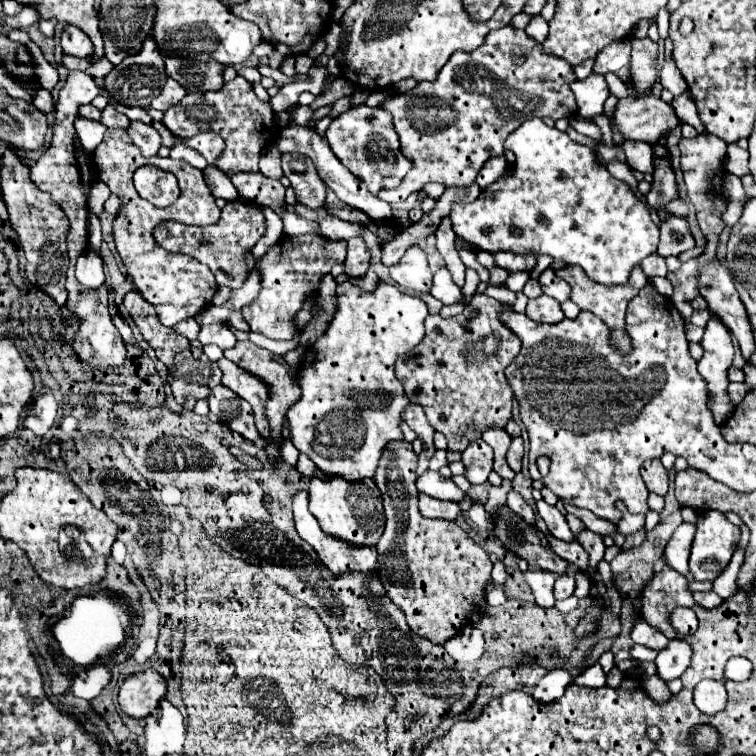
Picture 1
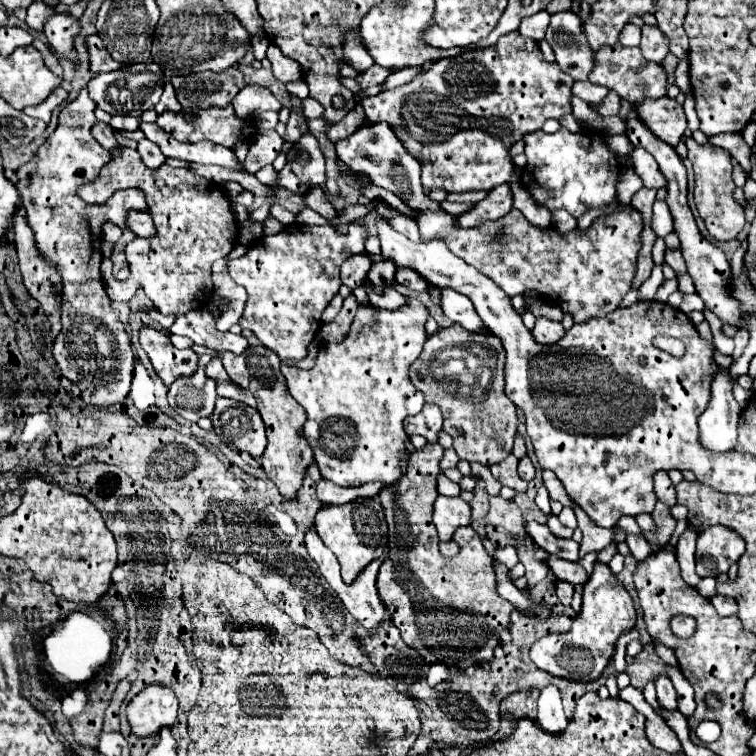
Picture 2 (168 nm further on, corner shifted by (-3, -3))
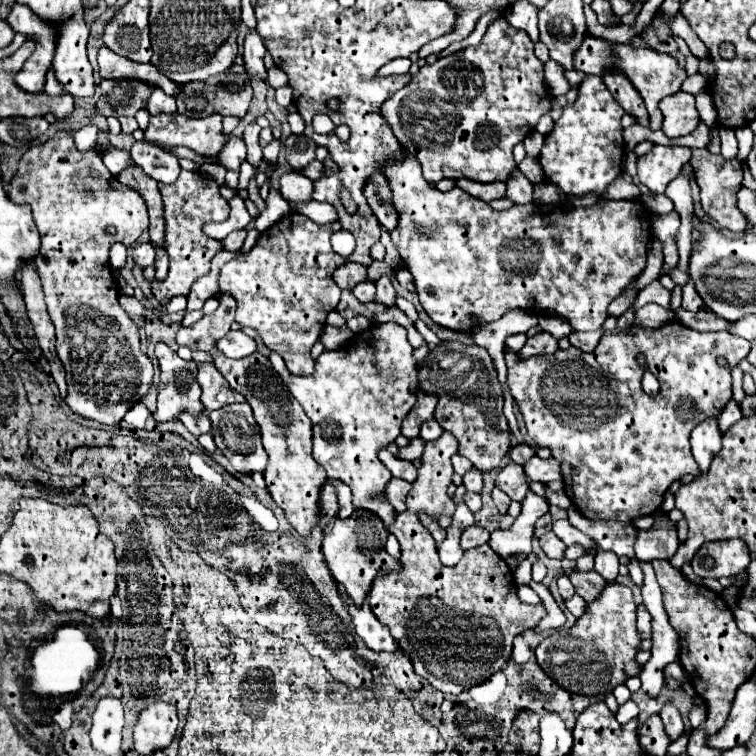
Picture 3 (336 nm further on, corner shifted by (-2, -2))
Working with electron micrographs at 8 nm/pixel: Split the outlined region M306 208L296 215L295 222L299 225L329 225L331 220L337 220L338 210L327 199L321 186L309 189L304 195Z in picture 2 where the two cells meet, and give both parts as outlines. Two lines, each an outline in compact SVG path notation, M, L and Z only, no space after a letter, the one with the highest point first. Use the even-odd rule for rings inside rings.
M316 186L309 189L308 194L304 195L306 201L306 207L313 208L313 211L317 211L320 215L323 215L327 222L331 220L337 220L339 217L338 210L333 207L331 201L327 199L321 186Z
M306 207L296 215L295 222L299 223L299 225L329 225L330 222L327 222L327 219L317 213L317 211L313 211L313 208Z

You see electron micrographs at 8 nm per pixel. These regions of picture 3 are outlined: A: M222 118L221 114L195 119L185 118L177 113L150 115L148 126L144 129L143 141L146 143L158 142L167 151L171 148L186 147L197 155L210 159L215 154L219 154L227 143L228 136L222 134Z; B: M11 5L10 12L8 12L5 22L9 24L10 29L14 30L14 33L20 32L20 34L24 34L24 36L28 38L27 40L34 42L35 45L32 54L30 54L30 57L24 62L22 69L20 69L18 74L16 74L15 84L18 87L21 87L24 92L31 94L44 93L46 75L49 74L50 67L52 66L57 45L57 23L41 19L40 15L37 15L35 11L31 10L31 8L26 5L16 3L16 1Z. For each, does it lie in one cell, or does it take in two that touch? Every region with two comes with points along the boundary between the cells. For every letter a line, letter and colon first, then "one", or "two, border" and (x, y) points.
A: one
B: one

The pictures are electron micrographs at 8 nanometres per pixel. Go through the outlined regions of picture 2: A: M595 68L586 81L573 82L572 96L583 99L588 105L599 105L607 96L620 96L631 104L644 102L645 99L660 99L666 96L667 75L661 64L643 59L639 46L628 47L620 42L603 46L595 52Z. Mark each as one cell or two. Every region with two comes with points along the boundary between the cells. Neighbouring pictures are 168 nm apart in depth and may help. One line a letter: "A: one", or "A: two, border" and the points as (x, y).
A: two, border (588, 80), (606, 86), (611, 93)

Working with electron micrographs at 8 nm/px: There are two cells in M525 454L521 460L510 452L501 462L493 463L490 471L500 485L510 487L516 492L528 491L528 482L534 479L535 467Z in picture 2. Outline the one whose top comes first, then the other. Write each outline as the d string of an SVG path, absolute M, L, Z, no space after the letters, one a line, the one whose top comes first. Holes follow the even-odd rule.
M510 452L501 462L491 464L490 471L500 485L510 487L516 492L526 492L528 481L518 475L518 463L518 457Z
M525 454L521 460L519 460L518 463L518 475L521 477L521 479L524 479L525 481L532 481L534 479L535 473L535 467L534 464L531 462L531 459Z

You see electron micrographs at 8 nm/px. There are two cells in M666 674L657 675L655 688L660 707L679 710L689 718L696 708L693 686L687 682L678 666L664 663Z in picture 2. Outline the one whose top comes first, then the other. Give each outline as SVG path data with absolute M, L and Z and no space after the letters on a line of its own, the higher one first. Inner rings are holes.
M664 663L664 671L666 671L666 675L669 676L675 686L678 710L685 715L685 718L689 718L696 708L693 686L687 682L678 666Z
M666 674L657 675L654 682L660 707L666 710L678 710L675 686L671 679L669 679L669 676Z

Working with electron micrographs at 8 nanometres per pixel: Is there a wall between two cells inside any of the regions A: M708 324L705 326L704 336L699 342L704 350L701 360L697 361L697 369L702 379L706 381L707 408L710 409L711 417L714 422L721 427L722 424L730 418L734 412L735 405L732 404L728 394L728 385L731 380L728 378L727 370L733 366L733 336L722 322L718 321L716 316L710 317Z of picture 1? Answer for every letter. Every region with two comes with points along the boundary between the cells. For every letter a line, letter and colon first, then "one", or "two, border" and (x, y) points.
A: one

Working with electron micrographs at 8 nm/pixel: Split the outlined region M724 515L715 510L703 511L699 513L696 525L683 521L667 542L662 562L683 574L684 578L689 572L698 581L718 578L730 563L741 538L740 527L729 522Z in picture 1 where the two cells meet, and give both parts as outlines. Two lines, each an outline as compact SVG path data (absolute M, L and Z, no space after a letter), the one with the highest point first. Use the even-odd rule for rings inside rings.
M715 510L703 511L699 513L696 521L696 533L694 535L691 553L689 556L689 572L695 580L714 581L722 574L726 566L730 563L732 555L740 542L740 527L734 525L726 519L725 514Z
M683 521L672 534L670 541L667 542L663 554L662 562L683 574L684 578L689 573L689 556L696 529L695 524Z

